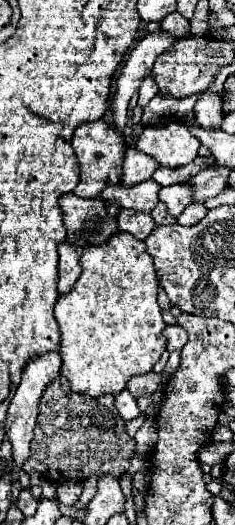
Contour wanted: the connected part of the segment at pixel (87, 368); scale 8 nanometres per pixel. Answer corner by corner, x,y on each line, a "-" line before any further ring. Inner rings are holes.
117,232
115,238
111,238
105,246
85,248
81,254
81,266
83,272
71,292
59,296
55,304
55,318
61,328
61,376
69,380
71,392
89,394
91,398
109,392
117,396
121,390
125,390
129,378
151,372
167,346
167,340
161,334
165,322
157,304
157,274
153,260
145,250
145,242
123,232

